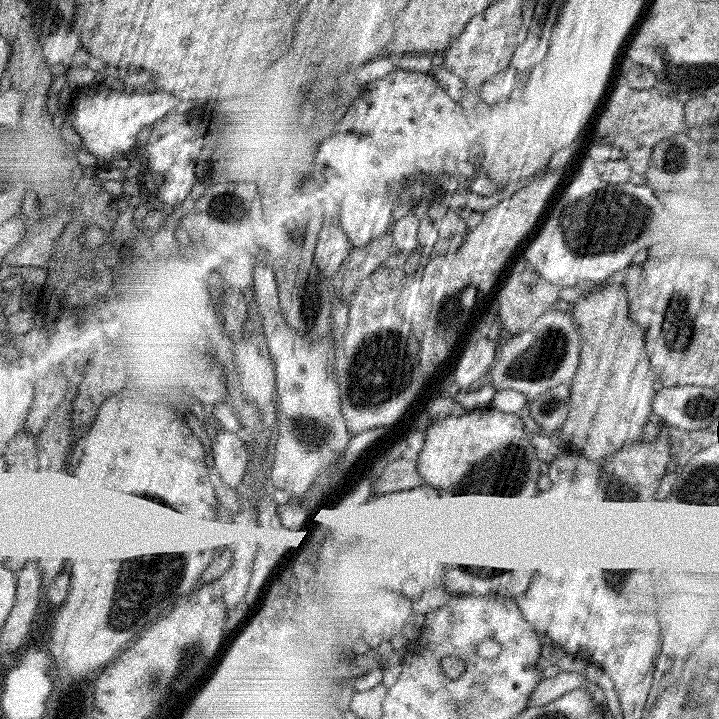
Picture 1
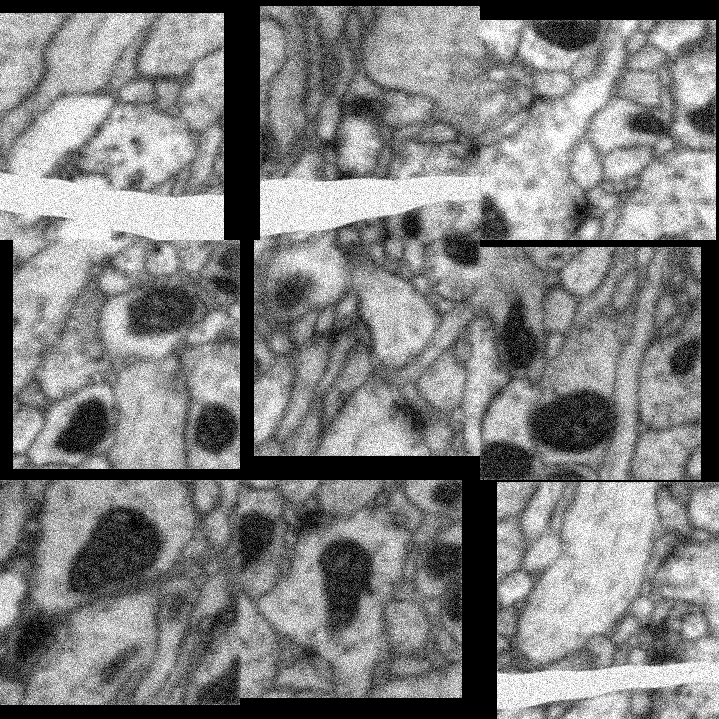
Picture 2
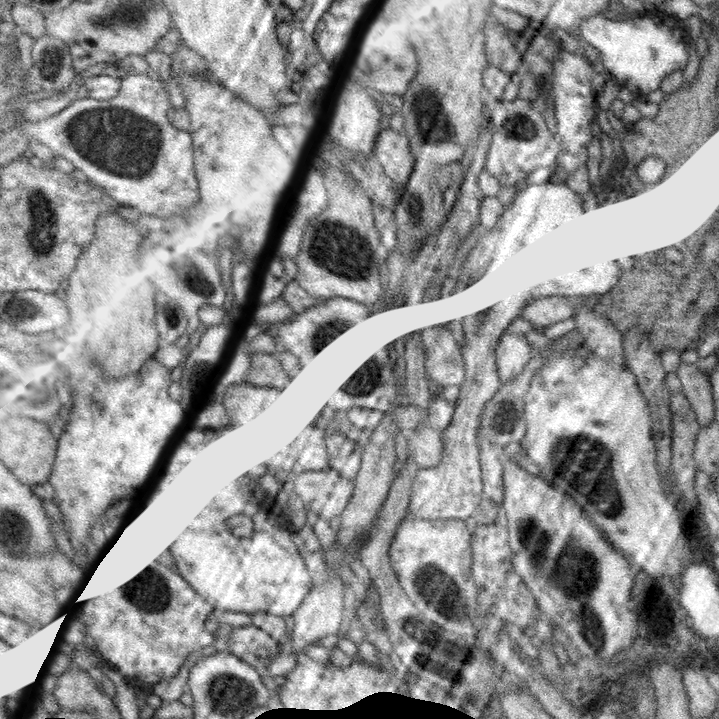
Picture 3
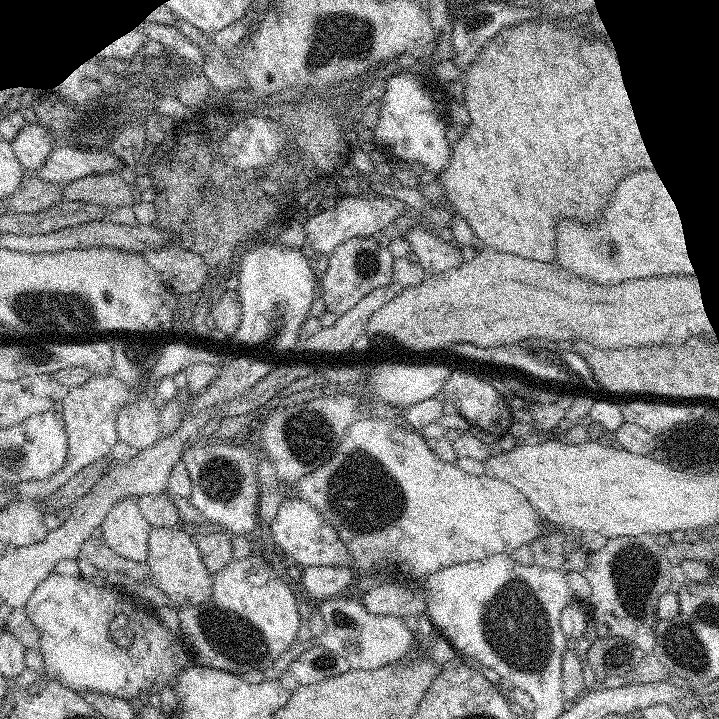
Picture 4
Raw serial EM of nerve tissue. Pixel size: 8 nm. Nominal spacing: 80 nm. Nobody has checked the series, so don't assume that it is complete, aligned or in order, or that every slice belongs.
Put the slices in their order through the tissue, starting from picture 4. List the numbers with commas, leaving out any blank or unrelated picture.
4, 3, 1, 2

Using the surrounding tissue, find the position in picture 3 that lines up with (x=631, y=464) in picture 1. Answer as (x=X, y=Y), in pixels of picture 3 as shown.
(x=89, y=360)

